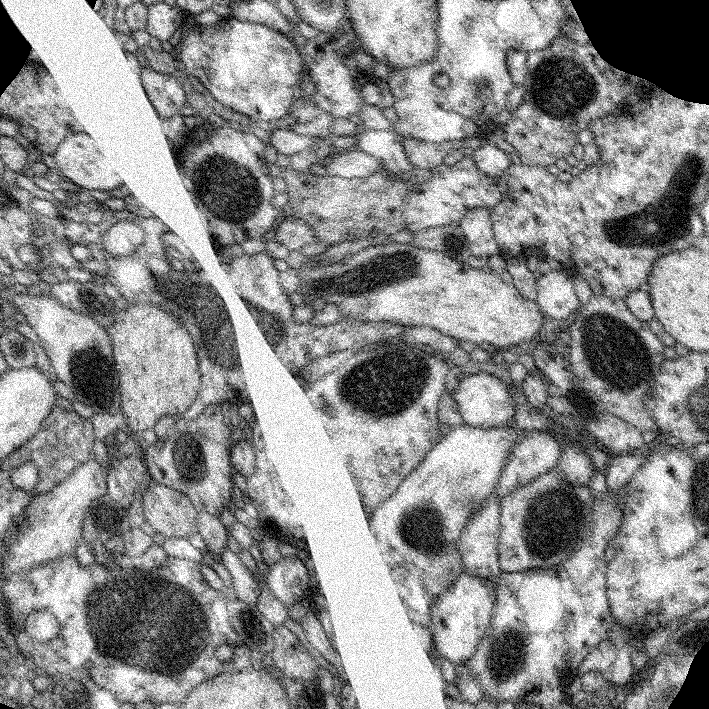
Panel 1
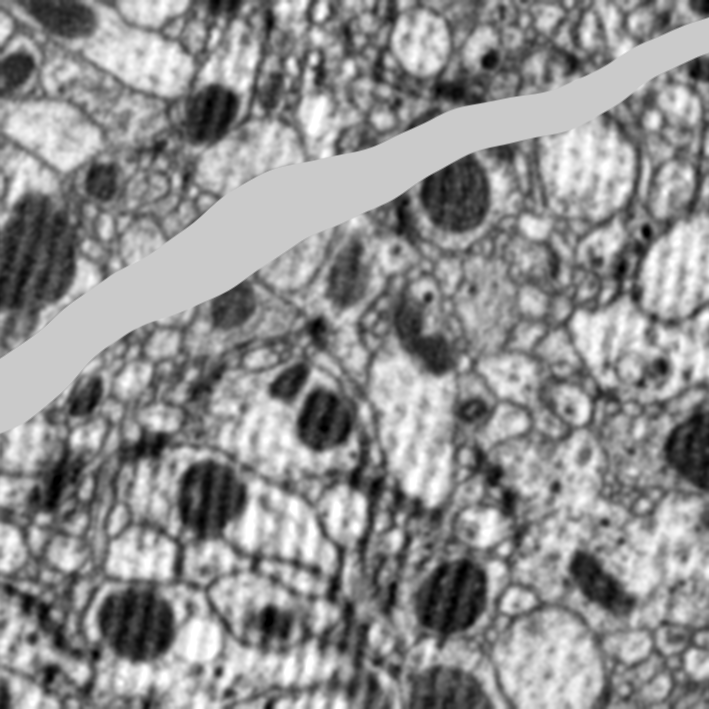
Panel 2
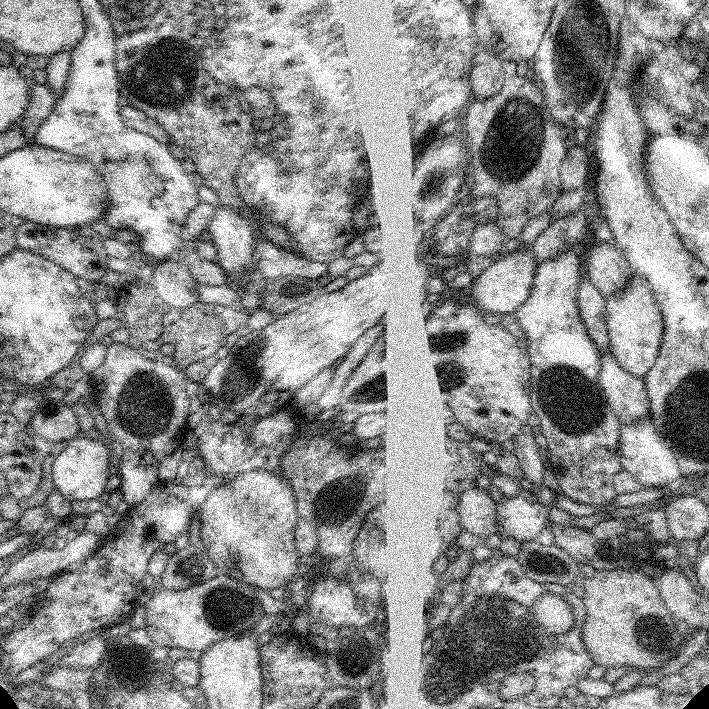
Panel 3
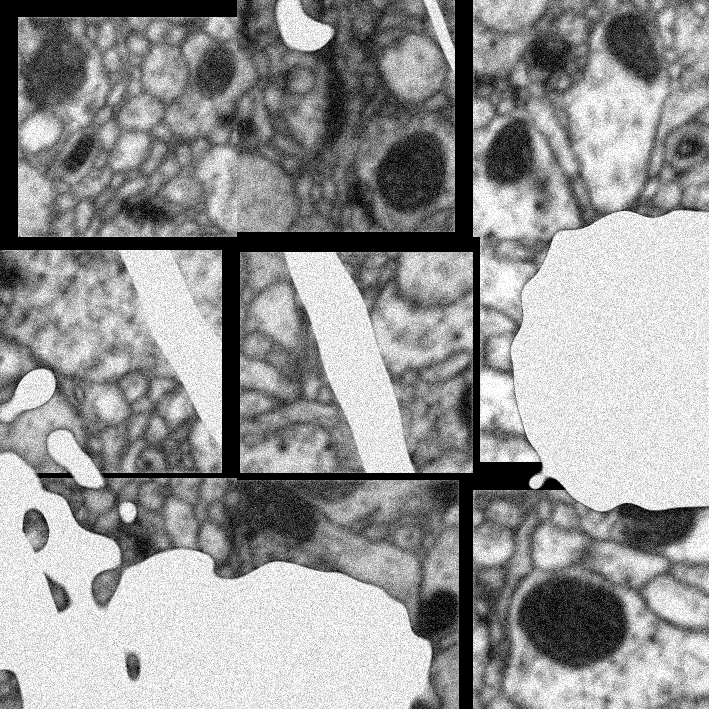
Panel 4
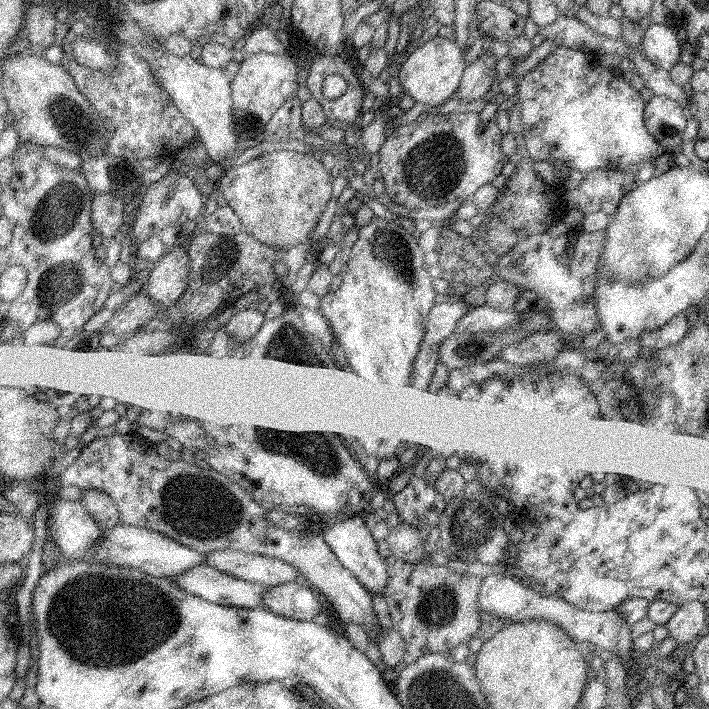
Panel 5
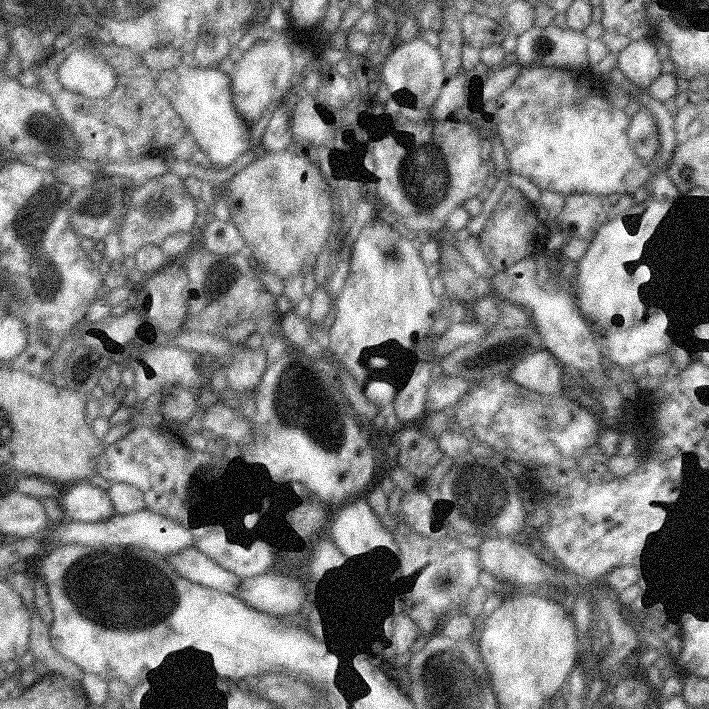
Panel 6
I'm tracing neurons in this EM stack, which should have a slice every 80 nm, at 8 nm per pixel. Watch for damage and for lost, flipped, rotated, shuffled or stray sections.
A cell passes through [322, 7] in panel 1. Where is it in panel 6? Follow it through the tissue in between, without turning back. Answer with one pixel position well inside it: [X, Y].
[642, 129]

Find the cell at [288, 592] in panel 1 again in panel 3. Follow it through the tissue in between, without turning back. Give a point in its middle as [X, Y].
[531, 462]

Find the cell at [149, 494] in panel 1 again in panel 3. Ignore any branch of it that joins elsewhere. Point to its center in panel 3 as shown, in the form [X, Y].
[378, 542]

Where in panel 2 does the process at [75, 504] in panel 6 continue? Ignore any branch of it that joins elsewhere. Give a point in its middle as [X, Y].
[139, 553]

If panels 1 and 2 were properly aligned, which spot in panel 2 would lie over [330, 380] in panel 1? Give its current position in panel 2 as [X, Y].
[316, 371]

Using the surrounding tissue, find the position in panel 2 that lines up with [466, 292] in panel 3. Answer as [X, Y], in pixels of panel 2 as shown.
[366, 491]

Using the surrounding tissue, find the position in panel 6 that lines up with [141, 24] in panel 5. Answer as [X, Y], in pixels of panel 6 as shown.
[129, 41]

